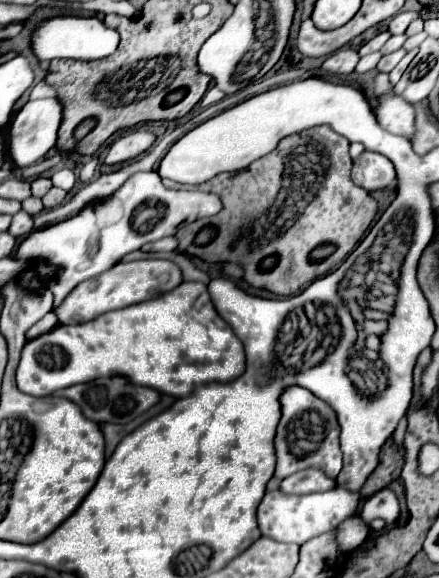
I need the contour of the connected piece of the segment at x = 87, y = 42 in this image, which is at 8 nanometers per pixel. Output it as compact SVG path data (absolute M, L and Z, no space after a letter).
M60 16L52 18L40 24L40 28L32 36L32 48L34 54L40 60L52 60L52 58L76 58L76 60L98 60L110 56L120 42L120 36L116 30L106 28L102 20L98 18L78 18L78 16Z

